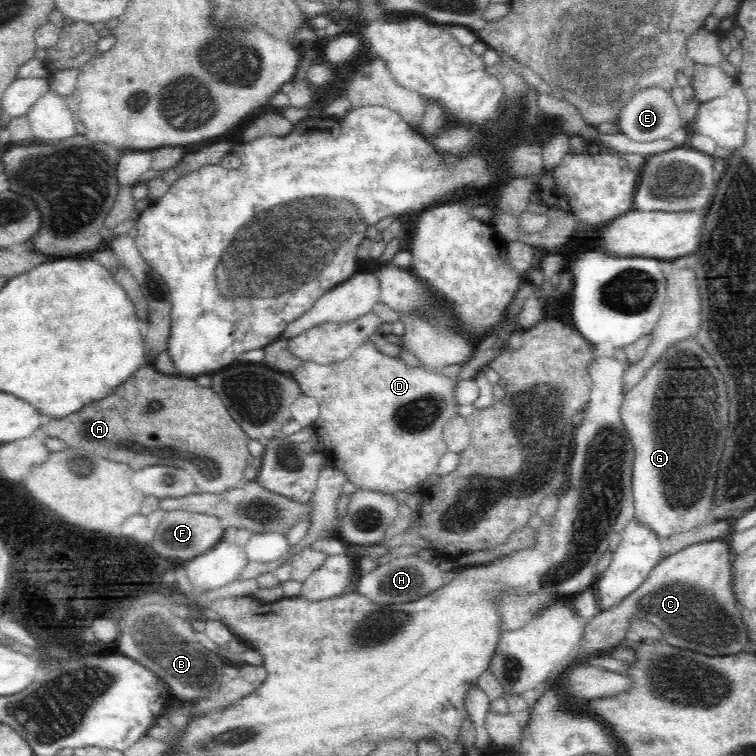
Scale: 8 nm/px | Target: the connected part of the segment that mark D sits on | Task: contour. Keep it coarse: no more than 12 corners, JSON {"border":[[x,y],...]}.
{"border":[[372,341],[290,375],[323,454],[358,489],[419,485],[448,451],[458,380]]}

